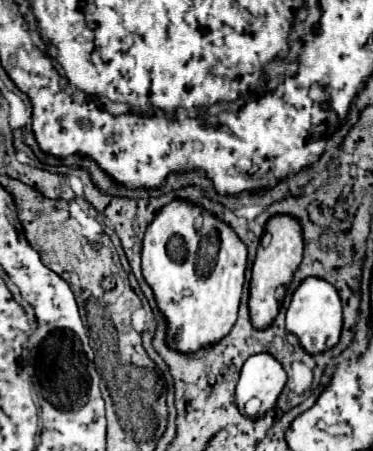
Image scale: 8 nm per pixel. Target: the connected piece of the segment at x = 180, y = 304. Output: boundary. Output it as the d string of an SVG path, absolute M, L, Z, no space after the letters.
M175 200L173 204L161 208L155 220L149 224L143 240L141 266L143 278L151 286L155 302L167 320L167 344L173 350L183 354L195 354L199 348L209 348L211 344L223 340L227 332L231 332L237 320L241 300L247 248L225 222L221 222L207 210Z

